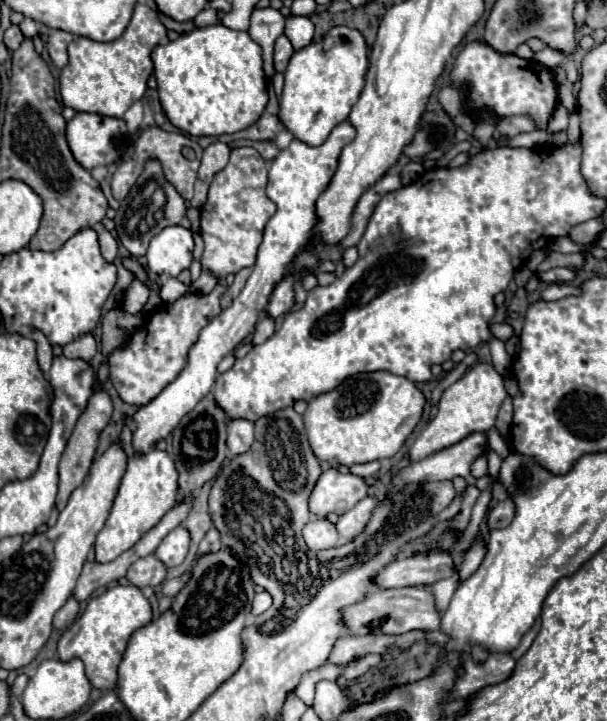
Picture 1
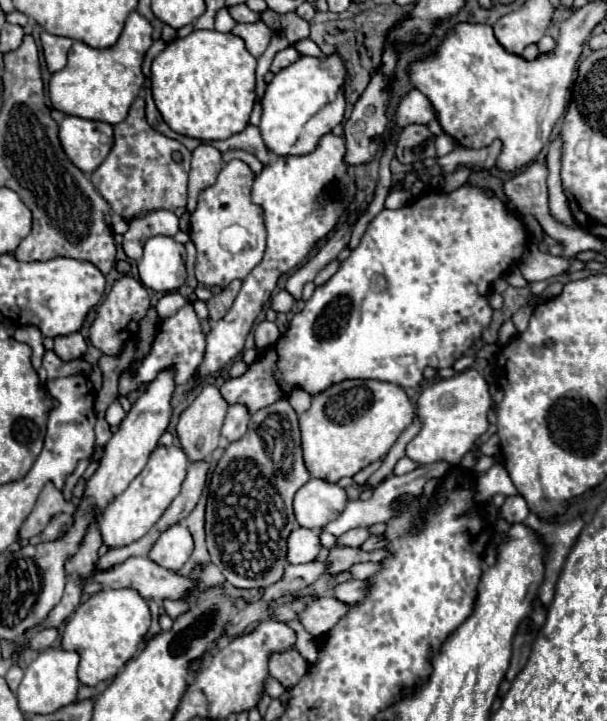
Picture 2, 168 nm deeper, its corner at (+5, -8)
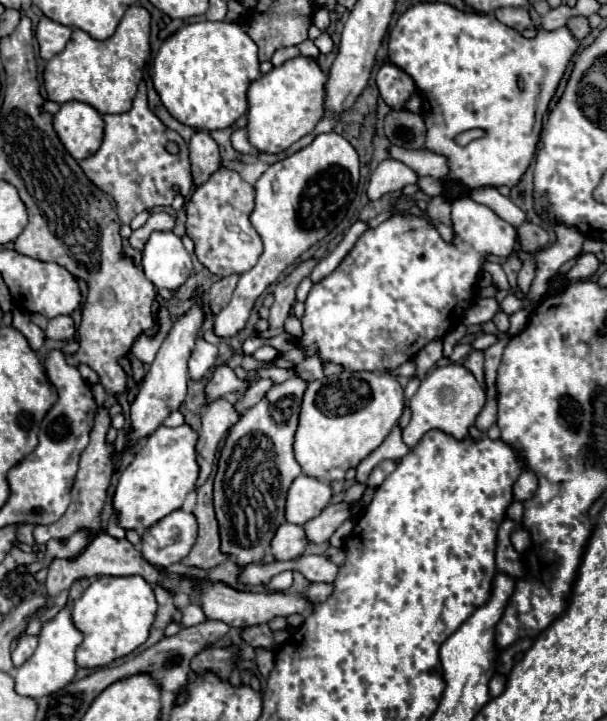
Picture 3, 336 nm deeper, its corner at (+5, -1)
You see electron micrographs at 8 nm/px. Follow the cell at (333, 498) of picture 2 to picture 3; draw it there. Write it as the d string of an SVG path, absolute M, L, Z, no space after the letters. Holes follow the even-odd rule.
M299 475L287 491L285 519L295 525L305 525L327 507L331 495L331 485L307 475Z

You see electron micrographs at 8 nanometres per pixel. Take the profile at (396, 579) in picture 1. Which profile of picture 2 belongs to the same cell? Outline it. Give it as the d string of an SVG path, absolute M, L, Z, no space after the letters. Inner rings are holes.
M367 580L343 582L343 584L335 586L335 598L339 598L341 602L347 602L347 604L357 604L367 596L367 586L369 586Z

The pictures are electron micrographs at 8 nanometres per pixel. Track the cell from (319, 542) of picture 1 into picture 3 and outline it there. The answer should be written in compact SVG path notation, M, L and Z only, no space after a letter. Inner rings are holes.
M293 523L279 525L279 529L275 531L275 537L271 539L271 553L277 561L297 559L303 555L305 547L307 547L307 539L305 539L303 527Z

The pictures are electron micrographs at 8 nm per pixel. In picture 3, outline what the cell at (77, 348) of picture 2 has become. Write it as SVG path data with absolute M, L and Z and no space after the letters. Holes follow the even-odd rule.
M59 315L49 319L47 327L45 327L45 335L49 339L57 339L57 341L69 341L75 337L75 325L73 319L69 315Z

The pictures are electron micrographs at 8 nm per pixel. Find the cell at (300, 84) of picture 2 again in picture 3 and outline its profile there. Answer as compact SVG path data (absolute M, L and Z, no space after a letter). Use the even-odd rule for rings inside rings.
M295 57L289 59L287 63L283 63L281 67L273 67L269 73L261 75L259 79L255 79L255 83L251 83L251 87L247 89L247 139L249 143L259 151L259 153L281 153L285 149L289 149L295 141L299 141L303 135L311 133L313 127L321 121L323 113L323 93L325 93L325 83L327 83L327 75L319 69L317 61L309 59L309 57Z

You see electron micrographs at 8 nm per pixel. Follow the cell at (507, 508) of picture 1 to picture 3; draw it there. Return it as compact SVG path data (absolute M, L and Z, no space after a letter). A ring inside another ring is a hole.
M531 469L523 471L521 477L517 479L515 487L513 487L515 499L519 499L519 501L527 501L527 499L531 499L533 493L535 493L535 489L537 489L537 485L539 485L539 479L537 479L535 471L531 471Z

